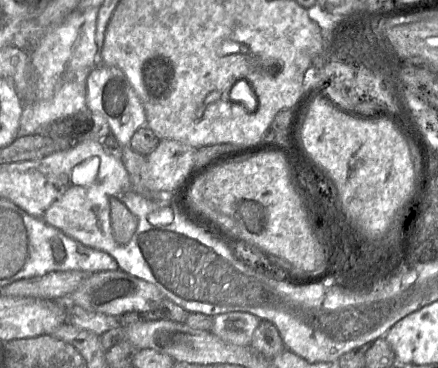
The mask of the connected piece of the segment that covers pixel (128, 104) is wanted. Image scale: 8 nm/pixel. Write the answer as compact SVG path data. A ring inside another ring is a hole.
M100 63L91 70L86 80L86 104L90 111L105 118L121 147L130 146L134 133L146 125L146 113L140 98L124 72L116 67Z

